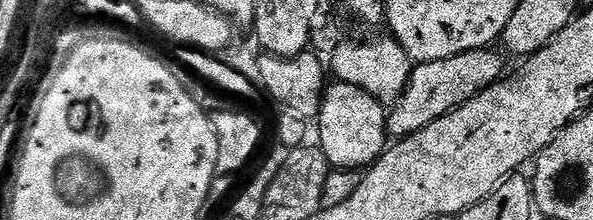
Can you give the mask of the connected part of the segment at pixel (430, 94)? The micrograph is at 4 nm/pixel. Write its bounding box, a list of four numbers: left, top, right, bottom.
[388,49,505,139]

